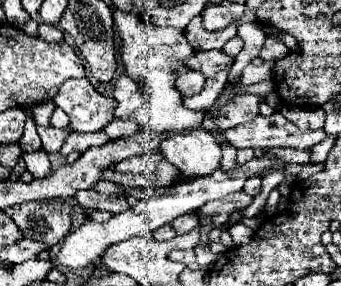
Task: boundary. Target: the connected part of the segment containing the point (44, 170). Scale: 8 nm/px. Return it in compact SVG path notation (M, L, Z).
M43 149L23 153L23 159L25 159L25 165L27 165L27 171L31 171L35 179L43 179L51 171L51 161L49 161L49 157Z

